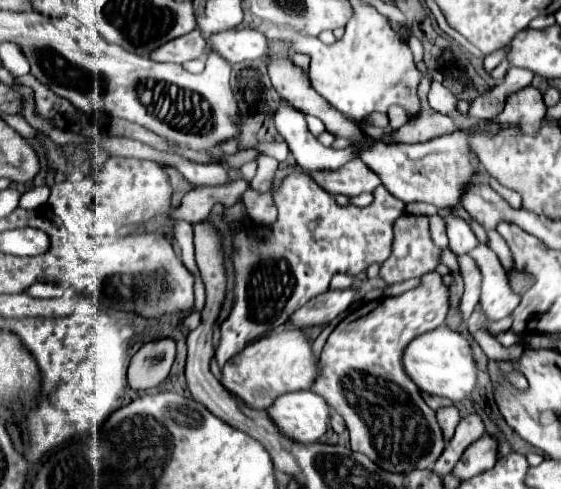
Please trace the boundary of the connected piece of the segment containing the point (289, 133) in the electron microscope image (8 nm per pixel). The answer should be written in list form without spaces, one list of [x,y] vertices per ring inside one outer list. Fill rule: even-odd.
[[[281,99],[275,111],[275,127],[277,133],[289,145],[297,165],[305,171],[311,169],[337,169],[351,159],[357,159],[361,153],[361,145],[347,147],[343,151],[323,147],[307,129],[305,115],[291,107],[287,101]]]

